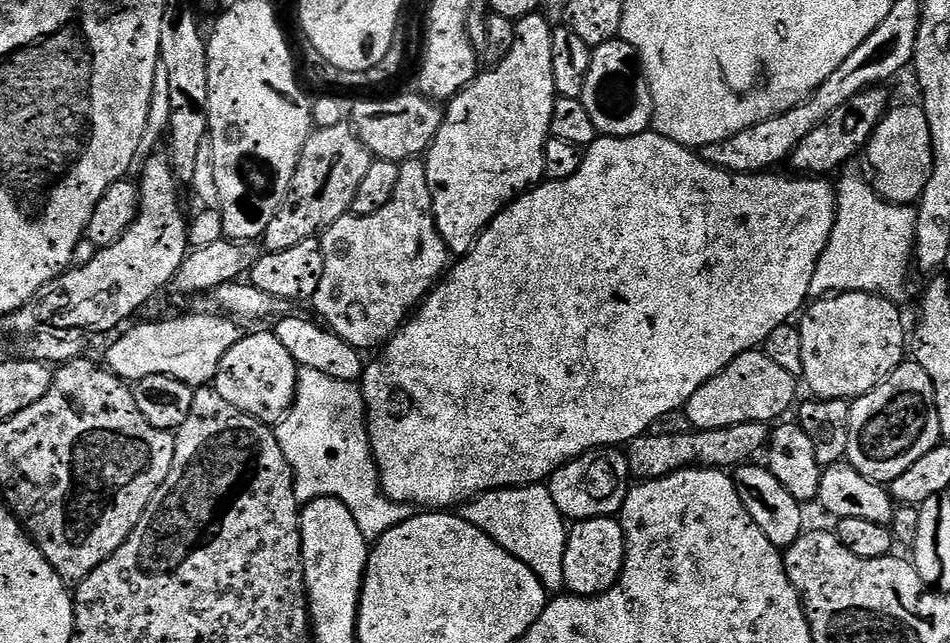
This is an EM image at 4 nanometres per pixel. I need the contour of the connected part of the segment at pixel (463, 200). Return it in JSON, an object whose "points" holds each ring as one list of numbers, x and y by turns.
{"points":[[533,14,523,16,516,21,516,41,514,50,506,54,506,58,501,64,489,67,488,72,481,71,476,79,468,85,464,91,452,97,444,112,444,121,438,130,438,134,432,139,432,146,426,153,426,178,430,182,430,198,432,199,432,213,438,226,438,234,444,240,449,253,453,257,465,256,474,246,474,242,492,224,492,219,503,208,508,207,513,200,518,199,522,193,530,188,535,188,537,184,544,180,544,147,552,134,552,119,554,118,554,102,558,99,556,87,554,86,554,38,552,37,553,25,548,24,544,14]]}

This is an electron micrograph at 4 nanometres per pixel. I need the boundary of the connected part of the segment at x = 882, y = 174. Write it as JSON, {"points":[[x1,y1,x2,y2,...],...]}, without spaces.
{"points":[[919,103,904,104,901,108,889,107,888,111,884,113,884,117,880,119,880,125,868,139,867,156,868,164,872,167,873,172,870,180,876,191,890,204,915,205,920,199,926,182,932,177,932,139,923,107]]}

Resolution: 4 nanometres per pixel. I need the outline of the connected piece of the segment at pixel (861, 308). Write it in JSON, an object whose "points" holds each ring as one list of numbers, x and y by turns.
{"points":[[838,292,831,296,816,298,803,309,798,320,798,327,802,334,802,370,804,371,803,383,808,383,808,388,813,397,818,400,846,400,853,401,858,396,864,396,870,390,874,390,896,368,906,360,906,336,904,340,904,320,900,317,897,305,886,296,876,296,872,292]]}

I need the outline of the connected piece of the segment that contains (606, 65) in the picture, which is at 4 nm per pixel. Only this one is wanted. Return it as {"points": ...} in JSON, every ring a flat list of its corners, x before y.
{"points":[[619,38,592,49,582,97,600,136,637,136,654,124,654,101,634,46]]}

